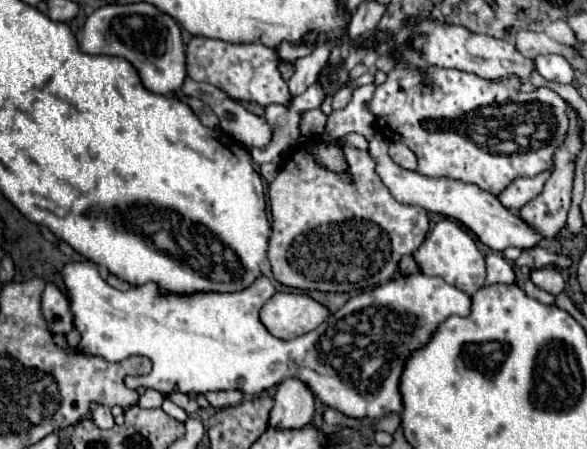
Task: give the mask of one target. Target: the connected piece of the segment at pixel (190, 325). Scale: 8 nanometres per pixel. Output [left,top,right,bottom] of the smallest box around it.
[61,261,471,419]

